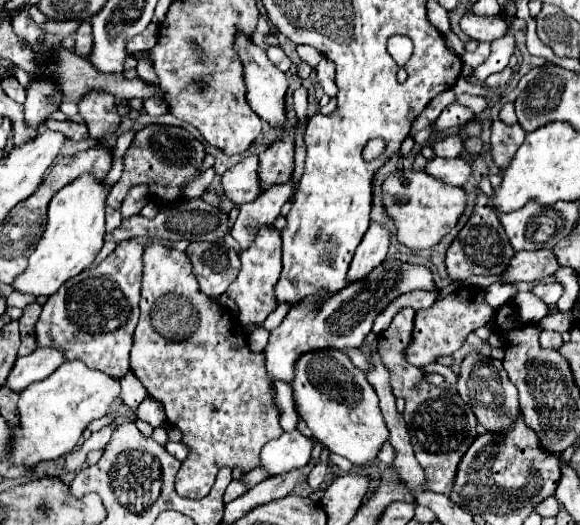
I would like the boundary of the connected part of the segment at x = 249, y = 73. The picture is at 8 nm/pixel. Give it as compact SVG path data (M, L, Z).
M237 32L235 36L235 52L243 64L245 70L245 86L247 86L247 102L251 106L251 110L255 114L259 114L259 118L267 120L271 126L275 128L283 128L285 122L285 92L287 92L287 78L285 74L273 64L269 62L265 50L261 46L257 46L251 38L247 38L245 34Z

